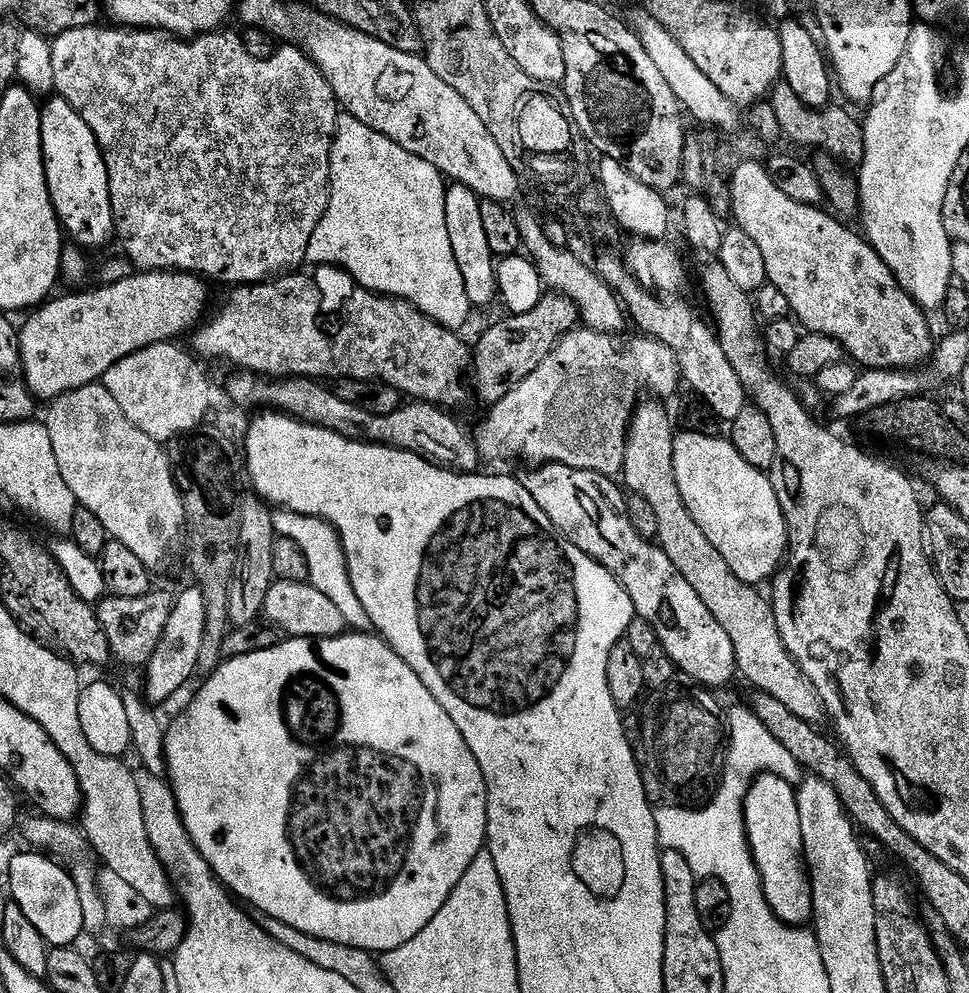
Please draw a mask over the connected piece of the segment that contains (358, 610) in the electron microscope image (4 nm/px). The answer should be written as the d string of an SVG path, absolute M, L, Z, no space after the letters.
M276 510L273 511L272 517L277 536L285 536L290 538L290 542L298 542L298 547L302 549L302 554L306 554L306 562L310 565L309 581L318 590L322 590L322 594L326 594L326 598L330 598L330 602L334 602L334 606L338 606L345 625L357 632L368 632L372 628L372 623L366 614L366 606L362 606L358 602L358 594L354 594L352 589L344 548L340 544L340 536L336 533L335 528L324 520L313 516L303 516L297 512Z

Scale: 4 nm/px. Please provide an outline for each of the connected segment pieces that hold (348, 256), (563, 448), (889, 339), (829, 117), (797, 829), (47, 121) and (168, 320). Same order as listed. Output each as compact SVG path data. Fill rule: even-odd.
M347 114L337 115L336 141L332 144L332 157L330 158L330 188L328 190L328 209L318 222L318 230L314 230L314 238L310 238L310 246L306 250L306 261L312 266L331 266L342 268L349 272L356 281L370 292L381 296L391 296L397 300L407 300L419 312L425 312L429 318L438 321L442 327L460 330L468 320L468 315L474 312L470 298L466 294L466 282L462 282L462 270L458 270L458 262L454 262L454 246L450 246L450 233L446 230L446 180L430 162L410 154L410 150L402 150L398 142L390 142L378 130L370 130L358 118Z
M585 327L562 336L538 370L534 370L510 394L487 409L488 417L484 425L474 432L476 449L481 457L488 461L525 456L535 462L565 464L578 470L619 477L624 471L628 428L642 400L640 392L648 391L652 392L648 394L653 397L665 398L674 395L676 387L682 384L678 358L668 346L643 334L636 334L633 340L625 344L620 339L619 335L593 332L591 328Z
M742 159L737 169L734 170L731 186L732 213L730 216L734 221L735 227L746 230L746 234L750 234L750 238L754 238L754 242L758 242L758 250L762 250L762 259L766 262L768 283L778 286L778 290L782 290L782 294L786 294L786 302L790 302L790 306L792 307L791 315L809 333L817 332L823 336L834 338L844 347L845 353L864 370L870 368L915 368L923 365L931 357L934 351L934 340L932 344L932 328L928 325L927 318L924 317L927 316L925 309L914 303L910 296L900 288L900 284L894 278L892 271L882 262L878 253L868 245L867 240L864 239L859 231L851 232L846 225L839 224L839 222L844 222L837 219L831 211L825 210L825 212L822 212L824 210L821 207L811 208L805 204L794 202L794 198L786 198L786 194L782 194L782 190L778 190L778 186L774 186L767 167L761 161Z
M783 82L773 86L770 103L774 106L774 118L778 118L778 126L785 141L793 140L800 148L817 148L820 154L841 165L859 165L864 157L864 130L861 121L855 120L846 109L806 106L806 102L802 102L802 98L798 98L798 94L794 94L794 90L790 90L790 86Z
M769 772L757 776L746 794L742 809L748 846L764 882L764 897L772 913L784 924L807 925L812 920L812 882L804 863L802 818L798 818L793 781L783 780Z
M59 98L49 99L41 107L40 121L46 182L57 213L63 214L62 227L73 245L84 250L100 248L108 239L113 239L114 225L108 171L98 138L94 138L94 130L82 122L82 114L78 114L70 102ZM67 208L76 212L65 214Z
M140 270L117 284L96 286L93 292L76 290L73 296L49 299L19 329L28 389L41 401L56 400L95 380L103 381L115 364L138 350L175 341L183 332L191 333L209 311L207 286L191 272Z

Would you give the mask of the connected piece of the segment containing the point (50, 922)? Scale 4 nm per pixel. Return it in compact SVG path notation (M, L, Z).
M27 850L8 864L8 885L11 903L22 906L22 914L38 929L38 934L52 948L71 948L79 936L85 935L82 918L82 898L78 898L78 886L63 864L47 854Z

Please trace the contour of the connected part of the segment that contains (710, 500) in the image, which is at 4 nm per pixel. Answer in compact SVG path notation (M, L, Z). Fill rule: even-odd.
M687 430L681 433L674 442L674 474L678 490L682 490L682 502L686 502L686 508L690 510L690 518L702 526L702 534L710 538L710 546L714 546L714 550L726 558L726 566L730 566L730 570L734 570L742 582L760 586L763 580L771 581L780 571L786 556L788 527L769 473L750 466L750 462L738 454L731 439L694 434Z

